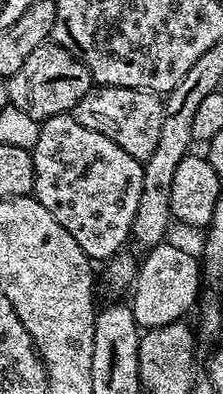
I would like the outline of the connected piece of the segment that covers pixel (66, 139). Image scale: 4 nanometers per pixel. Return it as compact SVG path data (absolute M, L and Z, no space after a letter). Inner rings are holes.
M57 114L47 118L37 127L38 139L32 145L34 155L34 193L52 216L60 223L80 244L80 248L86 257L91 260L109 260L127 245L128 238L122 235L124 231L130 232L133 228L133 220L136 216L137 205L140 203L141 180L143 163L137 158L126 158L119 146L115 146L108 136L100 136L100 132L92 132L92 128L84 128L70 114ZM122 162L126 164L126 216L122 222Z

